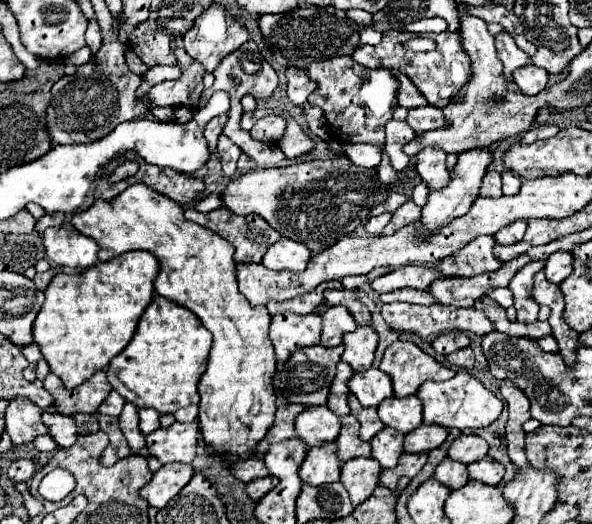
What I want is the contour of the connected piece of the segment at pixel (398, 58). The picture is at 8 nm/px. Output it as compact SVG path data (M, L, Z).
M388 30L388 32L382 32L382 42L378 46L360 44L352 52L352 58L366 68L390 68L406 74L432 106L444 108L458 94L458 90L468 82L470 60L468 60L468 54L462 50L462 46L456 44L454 32L442 32L432 36L438 42L438 48L434 52L412 52L412 50L404 50L402 42L414 38L414 34L404 30Z

